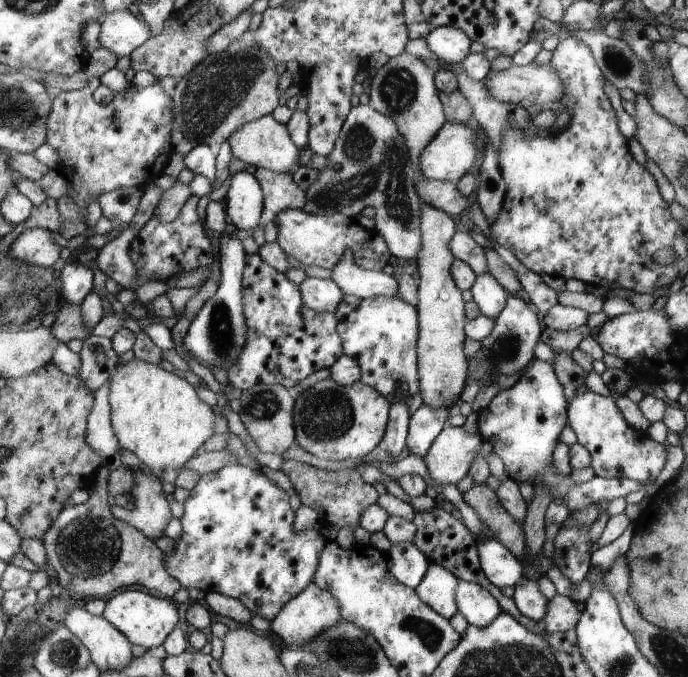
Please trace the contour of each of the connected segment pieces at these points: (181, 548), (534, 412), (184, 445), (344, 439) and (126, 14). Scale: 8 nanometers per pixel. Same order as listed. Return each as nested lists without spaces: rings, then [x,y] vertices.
[[[236,463],[235,465],[225,466],[216,472],[202,475],[198,484],[189,491],[189,496],[183,503],[184,513],[179,518],[182,524],[182,534],[180,534],[180,538],[174,540],[175,551],[171,554],[163,553],[164,558],[166,558],[168,572],[184,588],[198,588],[198,590],[202,590],[206,594],[214,591],[219,592],[224,596],[239,600],[251,612],[251,616],[262,616],[262,618],[271,621],[273,618],[276,618],[276,615],[291,598],[302,593],[308,585],[314,582],[319,556],[328,540],[322,535],[320,530],[304,529],[304,532],[296,532],[294,530],[294,510],[292,510],[292,506],[288,502],[288,494],[284,490],[280,490],[276,484],[272,484],[262,472]]]
[[[532,359],[523,369],[518,381],[507,390],[495,395],[478,418],[479,433],[494,447],[493,452],[503,460],[505,470],[512,479],[524,479],[530,484],[542,481],[550,491],[551,500],[562,499],[570,512],[582,510],[601,500],[610,502],[619,496],[636,492],[643,484],[626,477],[599,477],[595,475],[584,484],[572,484],[570,475],[562,478],[552,470],[552,452],[558,444],[558,436],[566,426],[567,402],[552,363]]]
[[[135,357],[118,366],[109,382],[109,403],[111,404],[111,425],[122,449],[134,452],[142,464],[146,464],[162,483],[174,483],[180,468],[194,458],[202,444],[214,436],[214,412],[204,404],[194,388],[176,374],[170,374],[158,365],[147,363]]]
[[[330,377],[304,390],[295,402],[295,430],[298,445],[326,460],[360,458],[383,440],[388,426],[391,402],[376,389],[359,380],[342,386]]]
[[[131,9],[108,13],[101,22],[100,44],[118,58],[129,55],[149,37],[150,29],[142,20],[136,18],[134,10]]]

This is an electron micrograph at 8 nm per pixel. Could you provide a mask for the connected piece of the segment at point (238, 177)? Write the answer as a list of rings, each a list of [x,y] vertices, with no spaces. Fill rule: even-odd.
[[[234,173],[224,197],[224,205],[228,222],[239,231],[252,230],[260,224],[264,206],[263,187],[252,173]]]

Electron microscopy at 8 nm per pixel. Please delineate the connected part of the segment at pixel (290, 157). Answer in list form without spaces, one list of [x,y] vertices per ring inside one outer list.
[[[264,115],[256,121],[250,121],[232,133],[228,138],[228,144],[232,150],[234,158],[242,160],[245,164],[252,164],[255,167],[264,167],[272,172],[292,173],[300,167],[300,148],[291,138],[287,126],[278,123],[272,115]]]

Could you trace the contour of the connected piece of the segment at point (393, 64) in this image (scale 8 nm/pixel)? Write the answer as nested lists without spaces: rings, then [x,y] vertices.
[[[404,51],[390,57],[379,69],[372,70],[372,82],[368,92],[369,105],[398,124],[398,130],[406,139],[413,171],[420,174],[418,178],[424,177],[421,174],[420,153],[448,121],[440,103],[434,74],[435,71],[426,66],[420,57]]]

